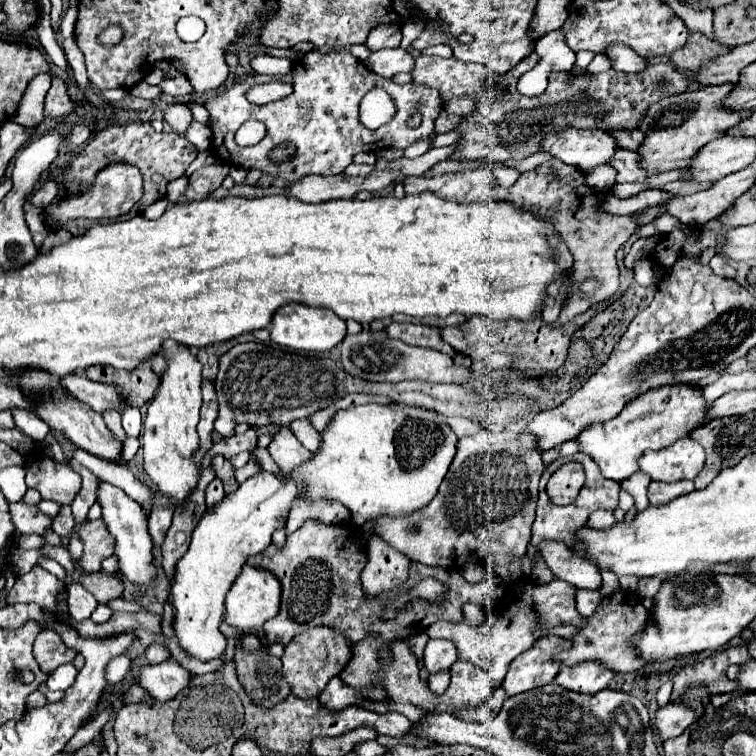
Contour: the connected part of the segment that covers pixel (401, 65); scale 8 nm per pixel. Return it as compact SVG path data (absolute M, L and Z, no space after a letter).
M391 48L391 50L379 50L373 52L371 58L365 62L365 66L383 76L383 78L393 78L399 72L411 72L415 64L415 58L403 50L403 48Z

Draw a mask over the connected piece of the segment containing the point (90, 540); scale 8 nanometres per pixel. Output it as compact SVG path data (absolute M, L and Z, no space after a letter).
M99 520L93 524L83 524L79 528L79 540L83 542L83 556L79 560L81 570L97 572L101 570L101 562L113 554L115 540L111 538L107 526Z

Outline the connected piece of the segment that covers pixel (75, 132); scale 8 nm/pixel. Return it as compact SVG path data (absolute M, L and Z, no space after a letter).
M75 126L69 134L69 144L71 146L83 146L89 140L89 136L91 136L91 132L85 126Z

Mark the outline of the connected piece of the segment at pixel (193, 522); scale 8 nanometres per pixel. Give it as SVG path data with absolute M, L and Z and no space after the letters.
M203 468L199 486L193 490L191 498L185 502L187 506L181 506L175 510L173 516L173 524L165 536L165 542L161 546L163 550L163 570L171 582L173 574L175 574L175 566L179 562L179 558L187 552L189 542L191 542L191 532L195 530L195 526L199 524L199 514L203 514L205 510L205 486L215 478L215 470L213 468Z

